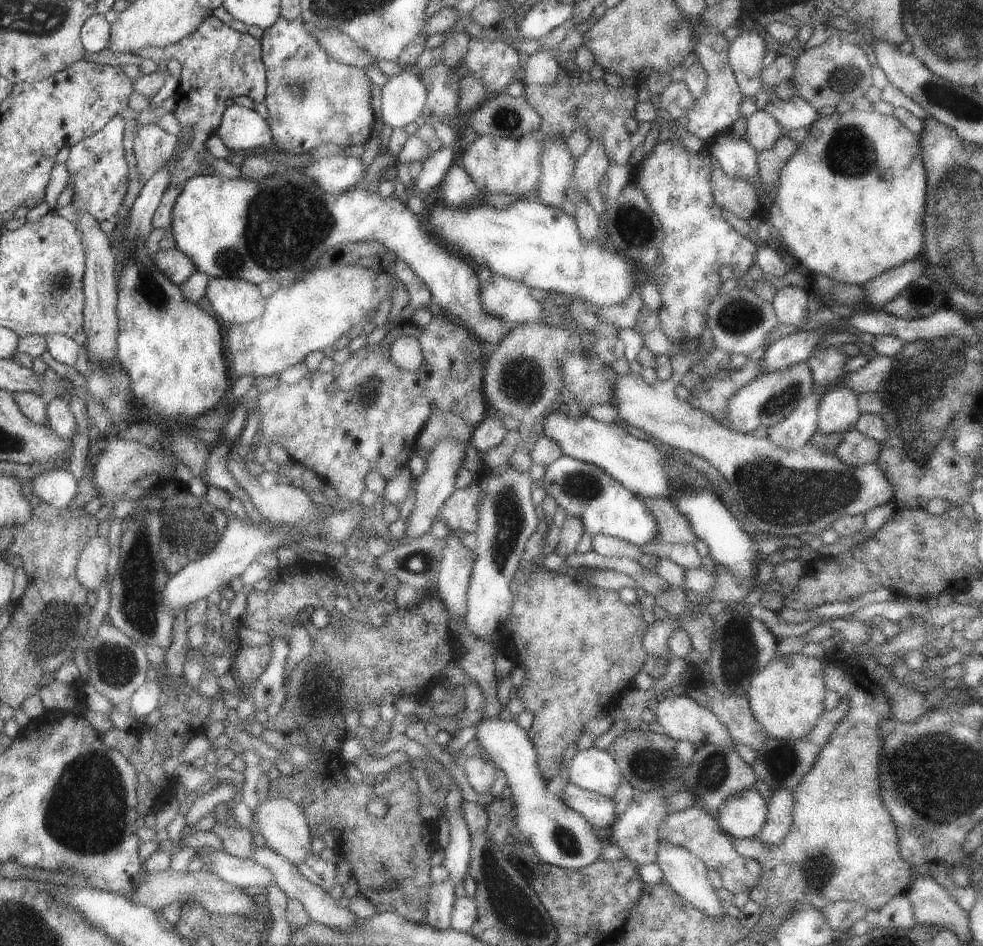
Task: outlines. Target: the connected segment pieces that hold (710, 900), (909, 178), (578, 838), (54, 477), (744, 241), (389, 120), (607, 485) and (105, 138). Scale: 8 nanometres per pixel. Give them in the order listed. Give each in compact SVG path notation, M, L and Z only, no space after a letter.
M658 841L658 852L656 852L656 858L658 866L662 869L664 879L671 884L671 888L677 891L684 899L694 907L698 907L704 912L704 914L710 916L710 918L720 918L725 916L725 909L722 901L716 892L714 887L708 879L708 867L696 854L682 846L674 846L674 844L666 844L666 842Z
M881 108L870 111L860 111L851 109L844 113L834 112L818 118L812 126L809 126L809 135L803 142L798 144L795 156L783 166L780 173L779 185L777 186L776 198L766 210L764 219L772 228L775 237L784 244L793 254L794 259L806 266L807 271L814 275L822 274L833 278L841 283L862 286L872 281L887 270L892 270L914 258L918 258L924 242L924 204L926 204L926 171L922 157L922 147L919 143L918 135L909 127L904 126L900 119L893 116L886 116Z
M487 716L474 727L474 742L479 744L479 751L488 752L490 760L507 778L516 804L516 828L523 831L524 838L534 848L534 854L546 864L568 870L580 870L598 862L609 841L600 838L600 830L596 830L596 826L592 826L583 814L569 807L560 798L560 793L554 794L548 790L543 771L540 770L539 754L536 754L535 743L531 741L528 731L520 728L516 721Z
M54 469L32 476L32 492L42 504L66 509L78 496L79 482L64 469Z
M671 136L667 140L658 140L650 154L640 151L644 155L643 160L635 166L631 176L631 181L646 194L664 232L664 259L650 270L650 274L662 300L658 311L660 329L676 344L688 342L688 338L699 338L707 328L707 310L723 284L720 270L728 266L734 272L733 278L744 281L748 268L755 264L755 256L759 250L758 244L736 232L734 227L726 222L723 209L715 201L712 178L716 158L706 146L698 152L690 152L680 141L680 137Z
M408 70L388 78L382 86L380 116L384 124L409 128L420 123L429 103L426 83Z
M560 456L556 462L546 465L545 473L538 483L546 492L546 496L550 496L561 506L568 516L576 516L582 520L584 524L584 532L588 532L593 536L608 535L614 538L620 538L630 544L642 546L654 542L656 538L658 519L650 511L647 503L636 495L633 491L628 490L619 480L613 479L607 471L602 470L589 462L580 459L570 458L569 456Z
M126 112L116 114L103 129L70 147L68 159L64 162L70 176L68 186L72 186L72 208L90 212L98 222L109 219L118 212L128 190L129 166L124 157L124 129L127 126Z

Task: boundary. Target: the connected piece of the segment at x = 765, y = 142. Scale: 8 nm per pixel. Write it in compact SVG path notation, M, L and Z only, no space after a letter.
M757 111L747 119L746 124L744 138L758 152L772 150L782 134L782 126L772 114Z

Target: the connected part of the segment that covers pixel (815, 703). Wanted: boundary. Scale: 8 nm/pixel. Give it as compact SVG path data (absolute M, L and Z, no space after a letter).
M786 654L776 656L766 668L754 676L747 699L760 726L769 738L796 740L804 738L816 725L824 710L824 664L815 656Z

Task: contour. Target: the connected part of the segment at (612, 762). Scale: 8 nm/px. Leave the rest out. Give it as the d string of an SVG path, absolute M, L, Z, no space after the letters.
M594 747L573 754L564 775L572 784L611 799L624 780L616 758L608 750Z

